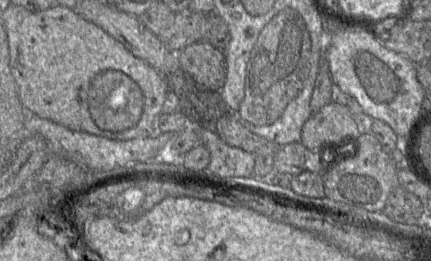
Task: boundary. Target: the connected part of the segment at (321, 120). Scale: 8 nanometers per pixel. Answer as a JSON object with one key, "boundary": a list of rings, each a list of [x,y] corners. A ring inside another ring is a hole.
{"boundary":[[[330,102],[314,113],[302,127],[300,142],[312,152],[320,152],[327,145],[341,146],[348,149],[348,155],[354,153],[355,140],[360,136],[359,127],[348,110],[342,105]]]}

